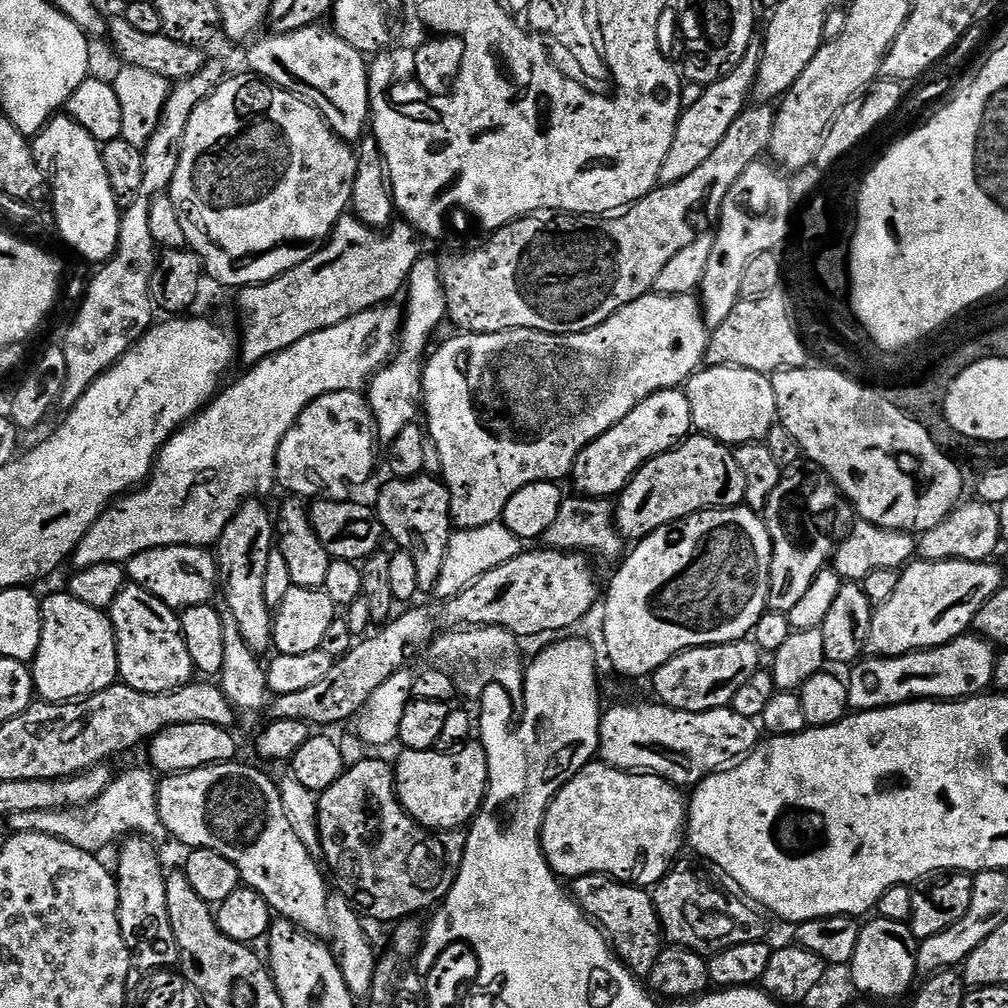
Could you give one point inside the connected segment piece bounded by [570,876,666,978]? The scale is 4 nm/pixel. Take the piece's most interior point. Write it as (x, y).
(627, 916)

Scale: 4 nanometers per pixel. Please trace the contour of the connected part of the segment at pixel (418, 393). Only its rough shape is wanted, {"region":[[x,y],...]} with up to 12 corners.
{"region":[[421,255],[398,351],[366,389],[385,442],[417,423],[428,343],[448,314],[442,267]]}

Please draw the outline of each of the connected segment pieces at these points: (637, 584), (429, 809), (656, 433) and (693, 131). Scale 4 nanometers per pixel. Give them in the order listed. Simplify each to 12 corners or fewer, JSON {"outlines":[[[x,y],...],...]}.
{"outlines":[[[747,506],[654,530],[608,584],[604,648],[648,678],[769,611]],[[484,745],[404,750],[400,805],[429,830],[471,825],[488,794]],[[687,391],[646,398],[590,442],[570,473],[615,497],[693,431]],[[759,43],[681,111],[661,185],[694,174],[744,113]]]}

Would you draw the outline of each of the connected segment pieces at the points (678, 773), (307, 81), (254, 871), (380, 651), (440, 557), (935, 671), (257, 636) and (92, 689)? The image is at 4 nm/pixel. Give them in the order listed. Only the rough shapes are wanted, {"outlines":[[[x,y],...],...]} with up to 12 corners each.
{"outlines":[[[620,704],[599,759],[695,786],[733,767],[762,728],[730,706]],[[328,26],[268,34],[253,73],[356,142],[370,124],[365,53]],[[248,764],[159,781],[185,849],[214,850],[277,917],[331,937],[330,895],[277,781]],[[521,551],[457,596],[353,643],[271,719],[344,724],[415,648],[463,628],[576,625],[598,596],[581,553]],[[389,479],[376,496],[387,539],[435,593],[454,525],[443,479]],[[975,634],[846,676],[856,712],[947,702],[993,687],[997,649]],[[249,498],[218,541],[218,584],[246,646],[273,647],[273,513]],[[43,597],[30,661],[40,700],[66,704],[117,683],[107,611]]]}

